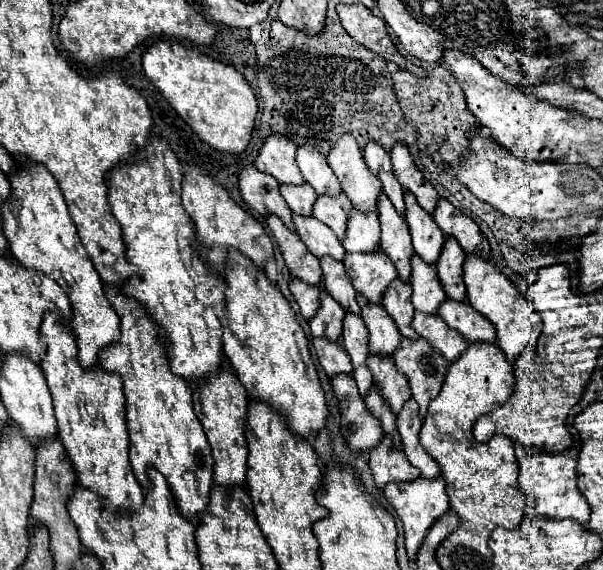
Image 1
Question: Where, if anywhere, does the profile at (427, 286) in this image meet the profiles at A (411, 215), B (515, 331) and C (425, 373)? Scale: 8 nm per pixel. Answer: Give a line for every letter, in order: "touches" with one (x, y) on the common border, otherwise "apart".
A: touches (423, 260)
B: apart
C: apart

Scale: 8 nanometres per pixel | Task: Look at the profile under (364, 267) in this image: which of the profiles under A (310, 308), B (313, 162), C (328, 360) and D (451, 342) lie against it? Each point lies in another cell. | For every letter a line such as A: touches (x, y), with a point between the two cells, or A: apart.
A: apart
B: apart
C: apart
D: apart

